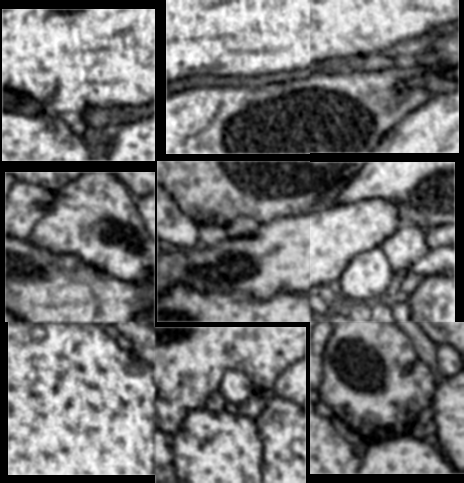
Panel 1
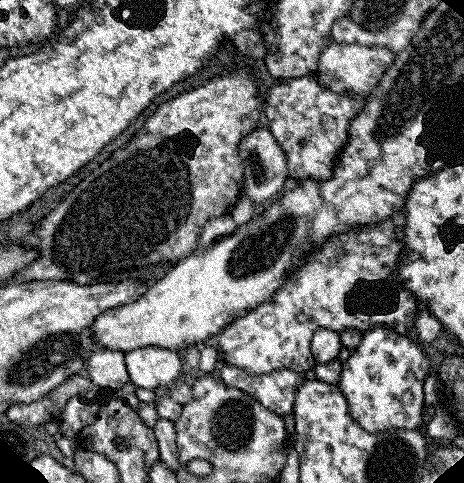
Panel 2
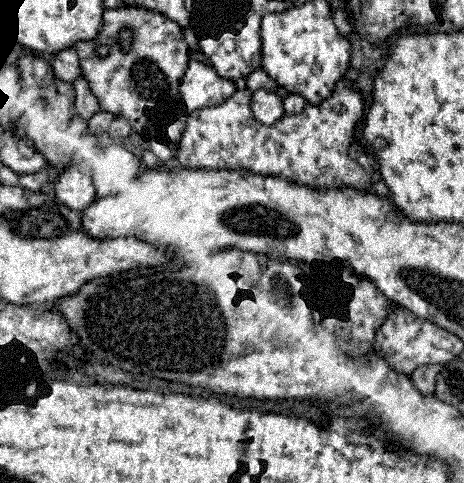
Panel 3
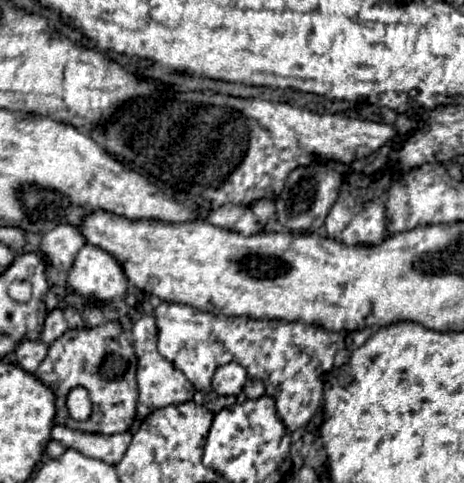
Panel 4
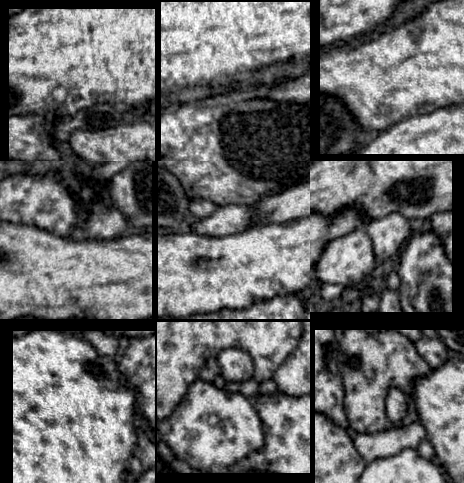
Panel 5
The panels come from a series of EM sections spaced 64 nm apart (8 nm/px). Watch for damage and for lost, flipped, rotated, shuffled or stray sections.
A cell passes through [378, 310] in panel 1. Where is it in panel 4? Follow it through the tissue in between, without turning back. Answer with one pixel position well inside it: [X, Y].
[73, 317]

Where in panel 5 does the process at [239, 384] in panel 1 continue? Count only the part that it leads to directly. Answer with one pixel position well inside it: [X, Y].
[236, 366]

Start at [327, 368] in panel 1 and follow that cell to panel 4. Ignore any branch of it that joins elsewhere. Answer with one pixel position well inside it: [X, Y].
[101, 361]

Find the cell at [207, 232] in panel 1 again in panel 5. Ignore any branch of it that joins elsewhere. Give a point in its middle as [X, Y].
[202, 208]

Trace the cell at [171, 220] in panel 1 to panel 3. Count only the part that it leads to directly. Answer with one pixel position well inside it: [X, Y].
[290, 302]

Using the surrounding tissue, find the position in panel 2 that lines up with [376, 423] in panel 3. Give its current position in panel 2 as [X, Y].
[270, 18]

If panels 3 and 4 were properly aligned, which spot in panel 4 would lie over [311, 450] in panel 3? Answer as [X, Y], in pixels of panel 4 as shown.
[366, 74]

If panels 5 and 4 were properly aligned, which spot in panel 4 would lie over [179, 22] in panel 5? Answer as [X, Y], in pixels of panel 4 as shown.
[286, 29]

